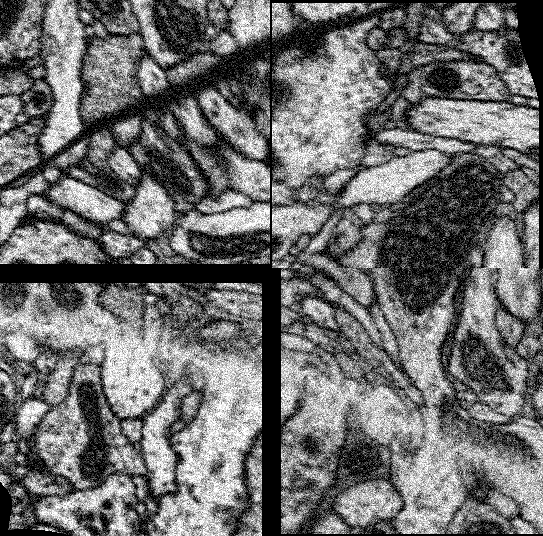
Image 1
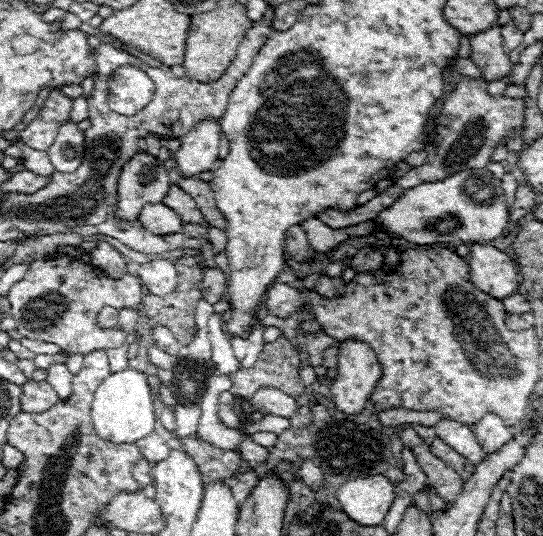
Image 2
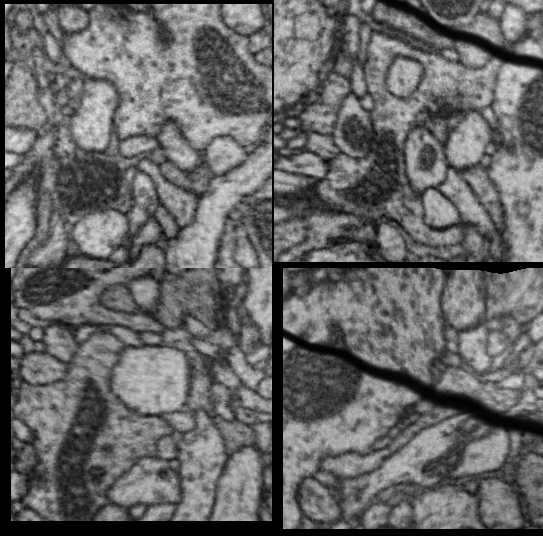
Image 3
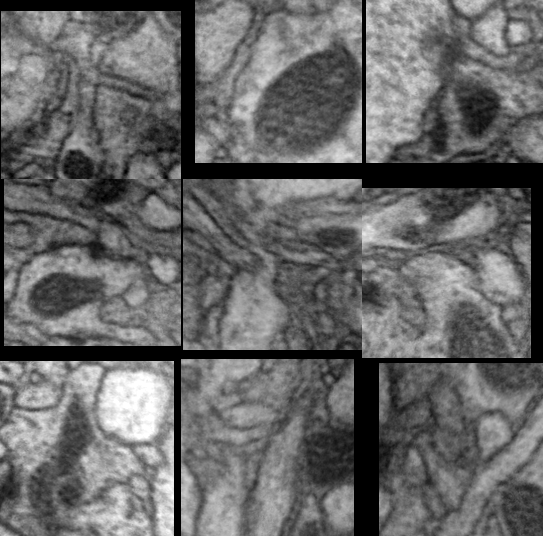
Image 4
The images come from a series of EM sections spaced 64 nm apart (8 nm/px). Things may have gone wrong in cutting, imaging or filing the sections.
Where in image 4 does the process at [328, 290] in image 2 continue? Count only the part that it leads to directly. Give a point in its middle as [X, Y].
[340, 294]

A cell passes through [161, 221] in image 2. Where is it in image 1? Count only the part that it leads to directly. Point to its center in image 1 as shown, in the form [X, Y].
[85, 201]

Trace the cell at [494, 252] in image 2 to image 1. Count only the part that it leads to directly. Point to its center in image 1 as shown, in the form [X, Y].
[518, 272]

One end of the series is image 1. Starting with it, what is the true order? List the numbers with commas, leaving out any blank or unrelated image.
1, 4, 3, 2

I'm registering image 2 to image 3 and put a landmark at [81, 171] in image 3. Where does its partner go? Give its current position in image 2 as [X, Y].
[338, 438]

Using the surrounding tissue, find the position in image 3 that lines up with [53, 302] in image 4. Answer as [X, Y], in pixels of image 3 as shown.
[48, 288]

